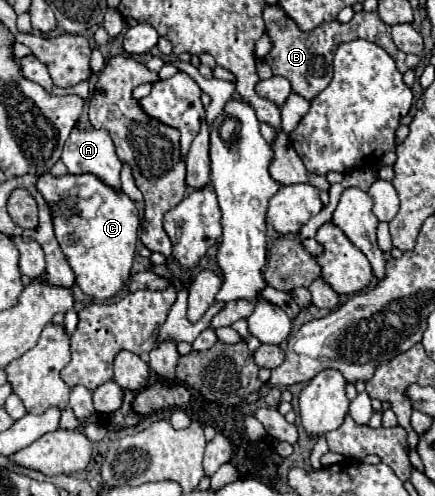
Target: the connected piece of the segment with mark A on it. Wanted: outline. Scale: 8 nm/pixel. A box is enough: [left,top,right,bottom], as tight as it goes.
[62,128,122,190]

